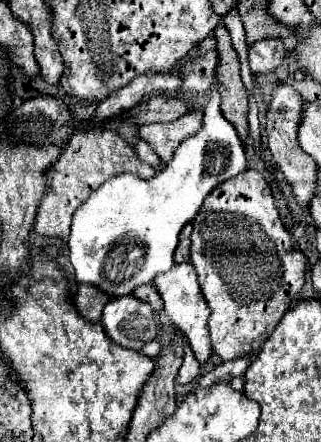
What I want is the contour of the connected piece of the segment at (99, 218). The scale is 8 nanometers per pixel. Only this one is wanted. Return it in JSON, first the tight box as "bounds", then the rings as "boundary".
{"bounds":[69,85,247,296],"boundary":[[[212,85],[209,102],[205,106],[203,128],[181,142],[173,152],[173,158],[157,172],[153,178],[143,180],[135,174],[117,174],[105,180],[75,212],[71,224],[71,238],[69,238],[69,258],[75,268],[77,282],[87,282],[97,286],[99,290],[113,294],[113,296],[127,296],[133,288],[151,282],[157,274],[167,272],[173,262],[173,252],[179,242],[179,232],[185,224],[189,224],[203,206],[203,200],[209,192],[219,186],[221,182],[237,176],[239,172],[247,170],[247,156],[235,128],[223,118],[221,114],[221,95],[216,85]]]}

